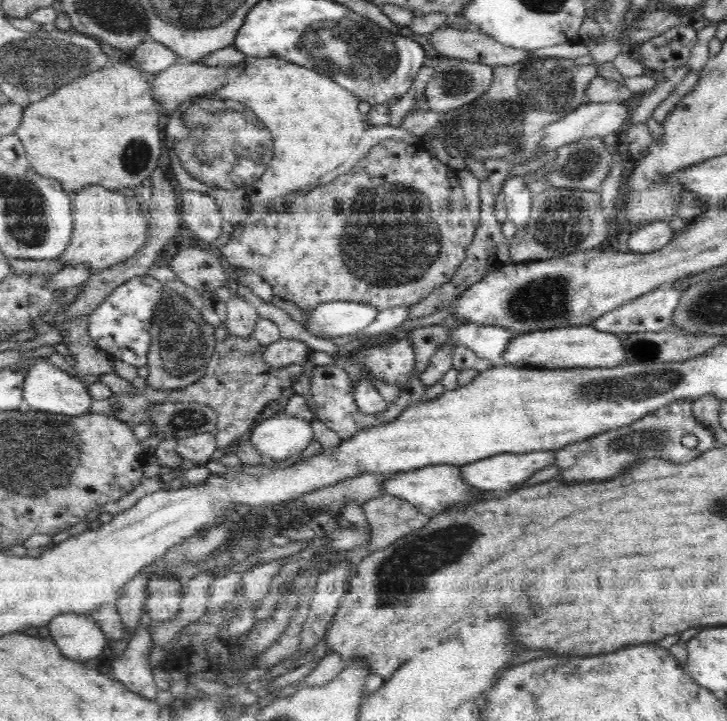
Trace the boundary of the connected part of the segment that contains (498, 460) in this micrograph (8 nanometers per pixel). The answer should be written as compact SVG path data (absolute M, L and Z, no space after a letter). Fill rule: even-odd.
M550 450L525 454L502 454L462 465L467 481L481 491L514 492L534 472L555 464L558 456Z

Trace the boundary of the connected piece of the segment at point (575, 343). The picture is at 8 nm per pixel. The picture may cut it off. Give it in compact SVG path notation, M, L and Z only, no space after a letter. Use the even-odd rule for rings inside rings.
M594 325L576 326L564 329L542 330L518 335L505 348L501 356L502 364L524 369L580 369L580 368L616 368L625 362L624 342L611 333L600 332Z

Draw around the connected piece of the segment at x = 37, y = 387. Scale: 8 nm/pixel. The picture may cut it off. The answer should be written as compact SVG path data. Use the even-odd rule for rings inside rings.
M44 359L36 361L31 367L23 385L22 398L26 400L30 409L64 414L68 417L84 417L92 413L92 405L95 400L80 380L62 372L56 365L44 361Z

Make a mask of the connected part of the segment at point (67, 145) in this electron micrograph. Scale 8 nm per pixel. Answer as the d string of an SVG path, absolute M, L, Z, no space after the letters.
M120 60L112 61L112 66L94 70L90 74L86 74L86 76L78 76L78 78L68 82L68 84L60 86L56 92L52 92L46 98L30 103L25 108L20 126L15 130L15 133L19 135L20 141L23 142L26 158L29 160L32 168L43 177L57 180L66 192L75 194L78 190L82 190L90 185L98 185L114 191L120 190L120 188L138 188L148 176L155 172L155 168L158 166L158 160L160 160L160 154L162 154L160 144L164 142L163 124L164 118L158 109L157 102L154 100L146 75L128 65L125 60Z

